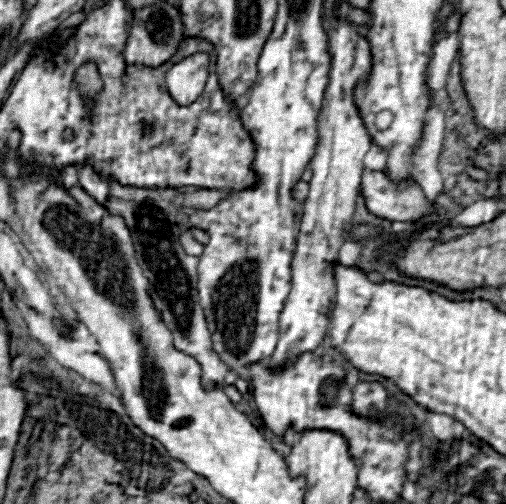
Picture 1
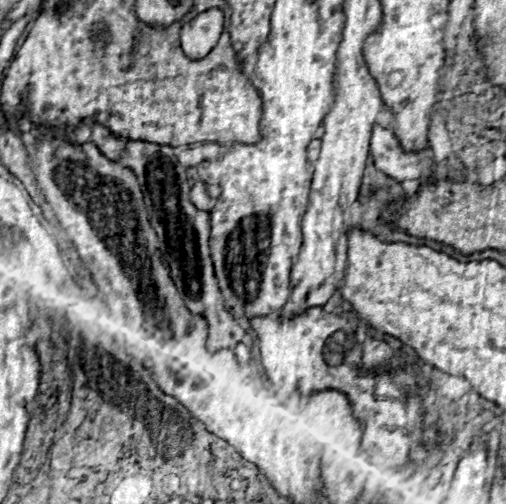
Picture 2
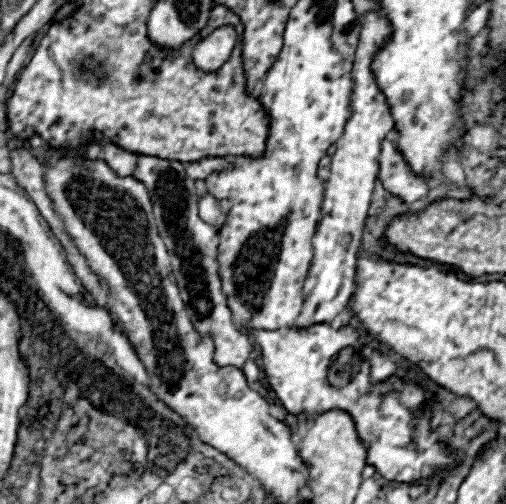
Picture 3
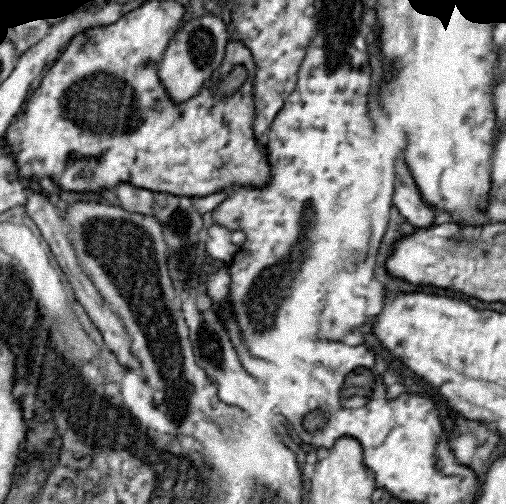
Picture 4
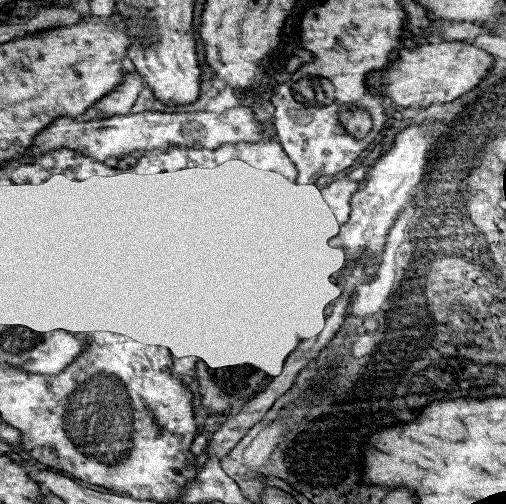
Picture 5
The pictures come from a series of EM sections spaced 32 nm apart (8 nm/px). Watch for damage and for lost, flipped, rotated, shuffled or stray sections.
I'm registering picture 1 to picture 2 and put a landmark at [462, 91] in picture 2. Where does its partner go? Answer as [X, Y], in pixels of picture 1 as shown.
[450, 131]

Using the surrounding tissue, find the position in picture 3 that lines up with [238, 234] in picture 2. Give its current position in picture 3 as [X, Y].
[247, 250]

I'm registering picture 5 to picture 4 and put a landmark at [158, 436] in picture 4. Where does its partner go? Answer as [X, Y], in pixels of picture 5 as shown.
[401, 265]

